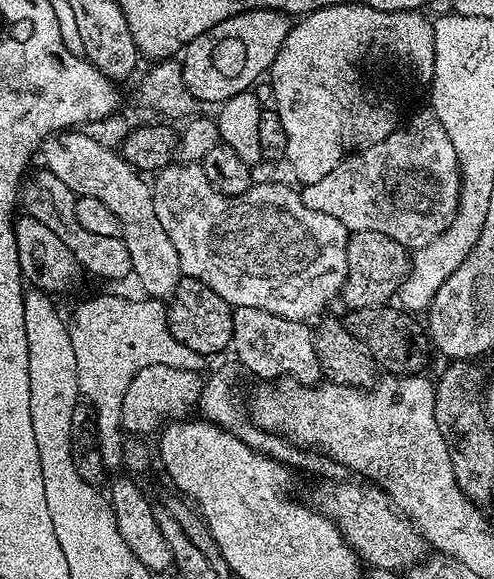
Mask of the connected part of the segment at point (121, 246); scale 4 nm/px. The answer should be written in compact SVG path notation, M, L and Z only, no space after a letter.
M43 167L37 169L37 173L29 172L22 182L19 200L22 202L23 212L38 219L38 223L50 227L50 231L54 231L54 235L58 235L58 239L62 239L62 243L70 247L81 270L89 269L96 276L105 277L108 281L120 281L124 276L129 276L132 273L132 264L123 236L93 235L91 231L86 231L86 227L78 223L76 194L70 191L70 187L66 187L66 183L62 183L62 179L58 179L58 175Z

